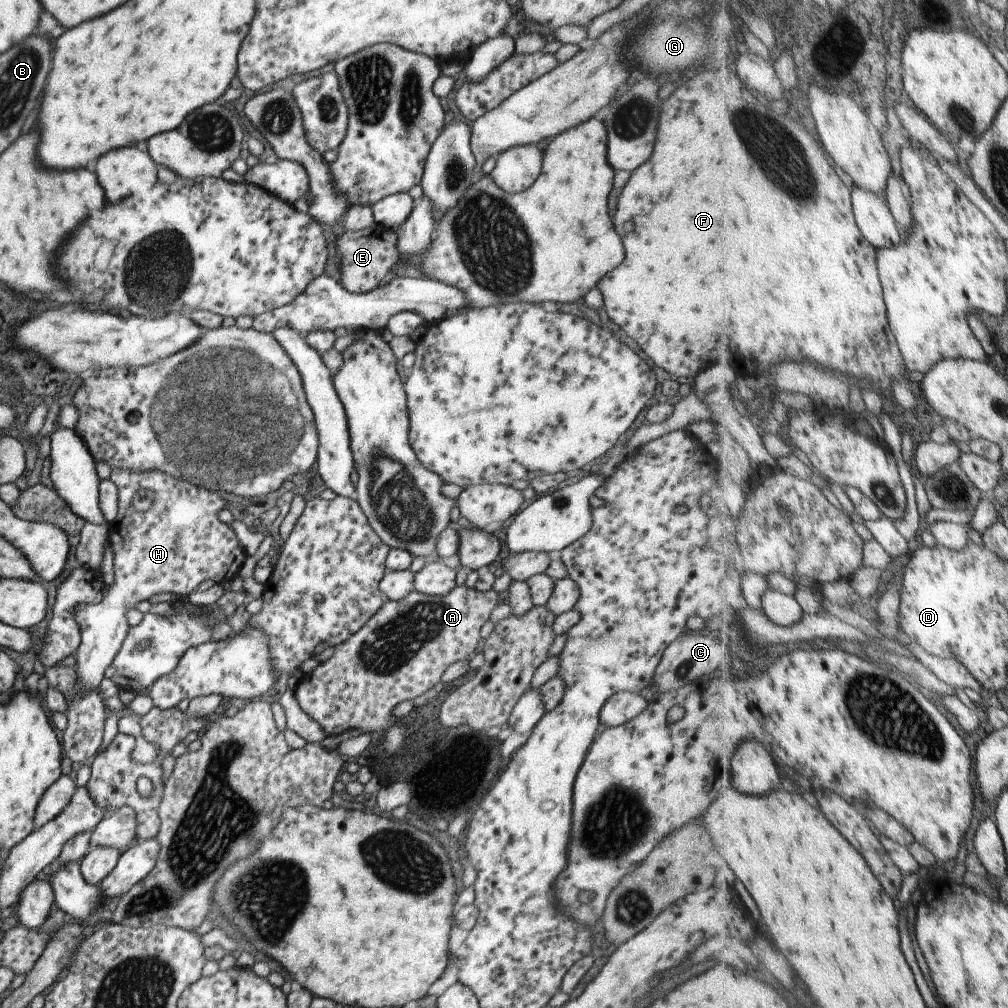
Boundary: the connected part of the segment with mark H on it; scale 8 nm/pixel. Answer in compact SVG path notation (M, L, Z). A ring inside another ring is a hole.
M111 468L110 480L118 491L117 515L112 522L106 524L106 532L113 552L114 584L108 587L104 600L98 604L78 604L74 620L80 628L81 643L72 659L78 674L78 686L82 688L99 688L104 672L112 660L116 658L126 634L128 634L128 618L126 614L138 606L138 602L162 592L187 596L198 589L204 580L212 580L223 584L233 580L247 558L246 550L230 525L220 521L218 512L224 509L222 490L210 486L194 486L190 481L176 480L166 476L164 472L132 472L122 468ZM140 490L152 492L154 504L146 512L138 512L132 506L132 498Z

